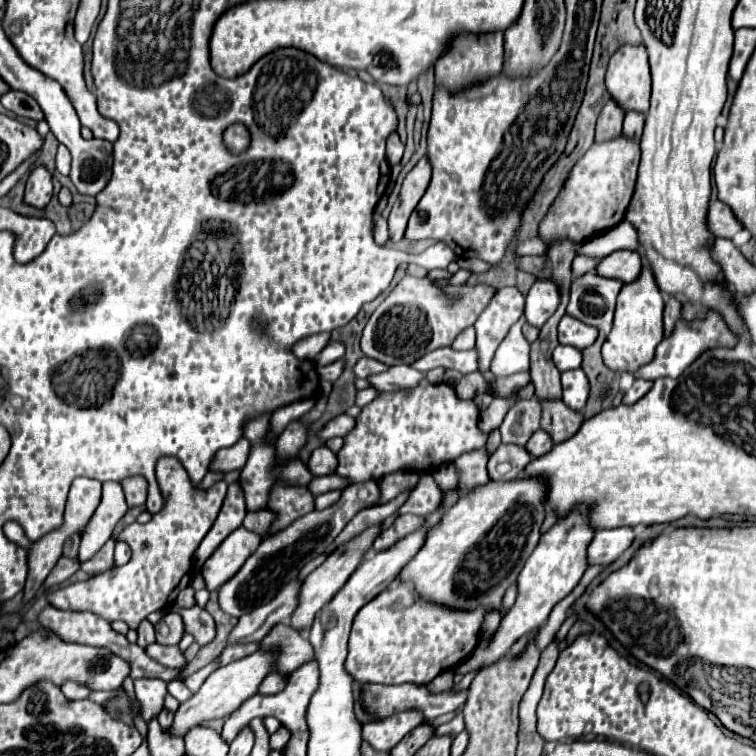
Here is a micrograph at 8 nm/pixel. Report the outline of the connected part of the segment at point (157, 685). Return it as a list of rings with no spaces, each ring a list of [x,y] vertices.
[[[137,678],[133,682],[135,696],[141,702],[141,716],[147,722],[163,710],[163,698],[167,692],[167,682],[157,678]]]

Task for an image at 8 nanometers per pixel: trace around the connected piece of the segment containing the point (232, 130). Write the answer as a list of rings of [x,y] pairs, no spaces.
[[[231,124],[225,132],[223,132],[223,144],[231,154],[241,154],[249,148],[251,144],[251,134],[245,128],[245,124]]]

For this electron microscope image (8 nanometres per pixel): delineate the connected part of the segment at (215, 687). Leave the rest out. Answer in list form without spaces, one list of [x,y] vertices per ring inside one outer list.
[[[255,652],[251,656],[245,656],[233,664],[221,666],[217,668],[199,688],[199,692],[195,692],[187,702],[183,702],[173,718],[173,728],[169,728],[169,732],[165,732],[167,736],[185,736],[191,728],[199,726],[205,720],[213,720],[213,718],[225,718],[231,716],[247,698],[251,698],[253,694],[257,694],[259,684],[263,682],[263,678],[273,672],[273,654],[269,652]]]

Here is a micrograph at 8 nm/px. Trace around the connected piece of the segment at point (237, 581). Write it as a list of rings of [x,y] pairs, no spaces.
[[[369,480],[369,482],[361,482],[361,484],[351,484],[351,486],[347,486],[343,490],[337,504],[333,504],[333,506],[329,506],[325,510],[313,510],[313,512],[297,518],[287,528],[265,536],[261,540],[261,544],[257,546],[257,550],[253,552],[253,556],[249,556],[249,560],[245,560],[245,564],[239,568],[239,572],[235,576],[231,576],[231,580],[225,582],[217,590],[221,610],[225,614],[229,614],[229,616],[239,618],[245,612],[251,612],[253,608],[273,600],[273,596],[277,596],[277,592],[281,588],[285,588],[285,584],[289,584],[289,580],[297,578],[299,570],[309,560],[323,554],[335,542],[337,534],[343,530],[343,526],[359,510],[379,502],[379,498],[381,498],[381,490],[379,490],[377,482]]]

